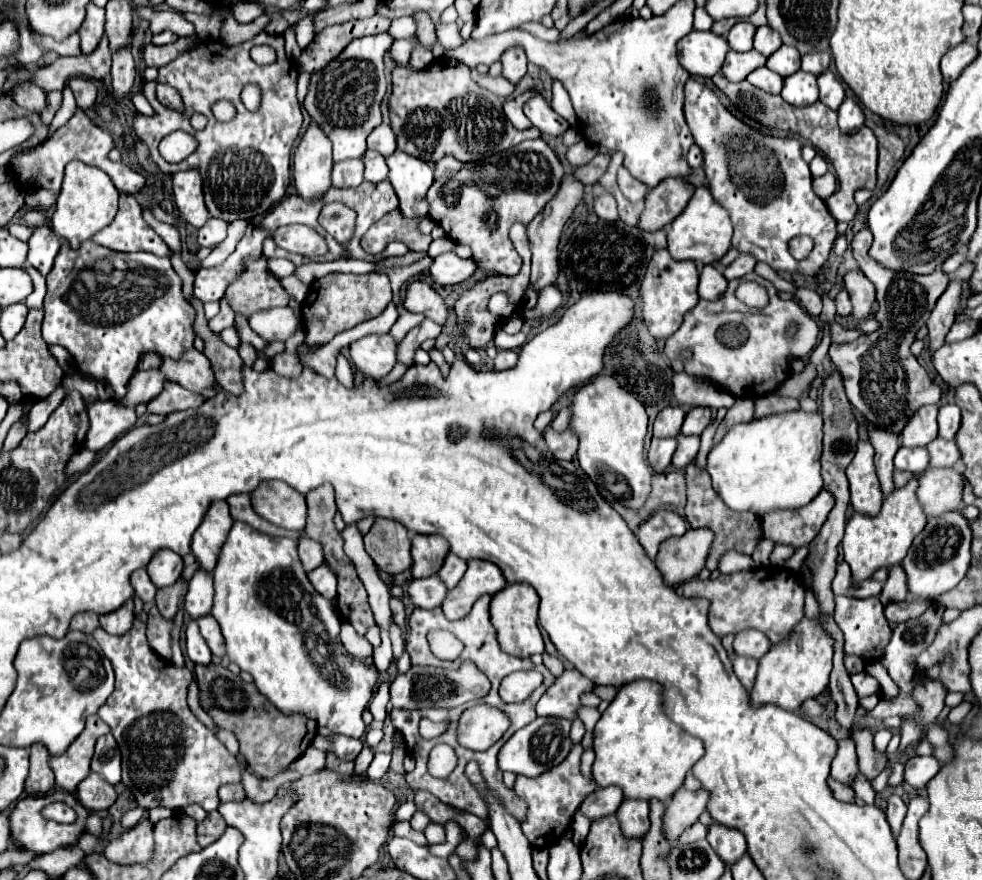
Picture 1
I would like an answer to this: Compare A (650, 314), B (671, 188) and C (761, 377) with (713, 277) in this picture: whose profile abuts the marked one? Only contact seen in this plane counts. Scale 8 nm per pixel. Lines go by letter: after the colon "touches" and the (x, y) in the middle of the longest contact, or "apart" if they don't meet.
A: touches (698, 283)
B: apart
C: touches (716, 299)

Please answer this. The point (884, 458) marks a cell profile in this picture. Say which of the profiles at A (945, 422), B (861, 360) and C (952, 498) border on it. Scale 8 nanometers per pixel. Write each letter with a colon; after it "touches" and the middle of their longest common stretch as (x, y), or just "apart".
A: apart
B: touches (886, 431)
C: apart

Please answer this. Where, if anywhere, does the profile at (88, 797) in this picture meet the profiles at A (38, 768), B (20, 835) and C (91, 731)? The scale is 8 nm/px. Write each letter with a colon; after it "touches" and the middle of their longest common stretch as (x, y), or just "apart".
A: apart
B: touches (81, 803)
C: touches (81, 781)

